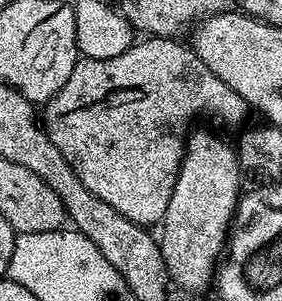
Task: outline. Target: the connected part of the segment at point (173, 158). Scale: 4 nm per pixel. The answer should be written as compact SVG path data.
M146 36L134 43L127 51L123 51L123 55L115 55L115 59L78 60L77 66L71 71L71 79L67 79L65 86L43 105L43 128L48 133L51 143L55 143L55 147L59 147L59 151L63 153L63 159L67 159L67 163L75 171L75 175L79 177L83 187L87 187L87 191L91 191L91 195L95 195L103 203L107 203L115 211L119 211L119 215L131 219L131 223L136 225L157 227L164 222L167 203L171 203L171 191L175 191L175 183L181 170L181 160L184 159L187 152L185 128L200 113L209 112L221 125L241 125L245 121L245 116L250 116L251 113L248 103L235 91L231 91L231 87L227 87L227 83L223 83L223 79L219 79L213 74L207 67L207 63L203 63L203 59L199 59L199 55L194 53L188 44L180 45L181 43L180 40L172 37Z

